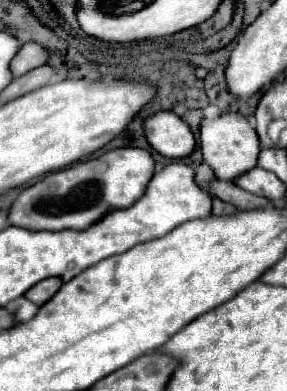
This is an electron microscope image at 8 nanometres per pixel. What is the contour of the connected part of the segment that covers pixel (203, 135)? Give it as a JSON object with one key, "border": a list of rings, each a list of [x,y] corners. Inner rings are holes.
{"border":[[[224,113],[216,119],[204,117],[200,121],[200,147],[204,161],[214,169],[216,177],[222,181],[234,181],[244,171],[250,171],[256,165],[260,153],[256,129],[248,121],[248,117],[240,113]]]}

